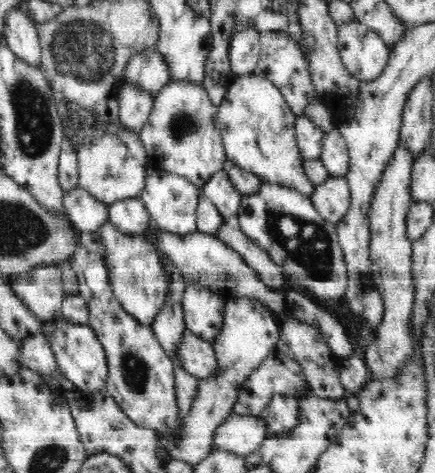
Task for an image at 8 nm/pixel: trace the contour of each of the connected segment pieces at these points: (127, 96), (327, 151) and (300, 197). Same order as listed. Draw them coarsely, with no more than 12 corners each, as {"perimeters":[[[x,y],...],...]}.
{"perimeters":[[[125,84],[119,95],[119,121],[140,132],[154,99]],[[338,130],[325,133],[320,161],[332,177],[345,177],[349,153]],[[265,181],[244,232],[306,296],[344,296],[336,225],[311,197]]]}

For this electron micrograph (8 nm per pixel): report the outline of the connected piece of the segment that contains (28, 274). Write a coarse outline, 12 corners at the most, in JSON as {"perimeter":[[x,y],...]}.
{"perimeter":[[60,264],[10,279],[17,298],[41,322],[63,319],[67,296]]}

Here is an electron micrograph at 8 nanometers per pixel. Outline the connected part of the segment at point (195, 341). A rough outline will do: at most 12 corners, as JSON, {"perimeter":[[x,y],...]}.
{"perimeter":[[186,329],[176,357],[184,376],[198,380],[217,370],[213,343]]}

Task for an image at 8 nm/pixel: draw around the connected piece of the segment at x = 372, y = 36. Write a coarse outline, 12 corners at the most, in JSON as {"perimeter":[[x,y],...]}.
{"perimeter":[[352,19],[339,27],[339,53],[360,82],[378,78],[389,48]]}

